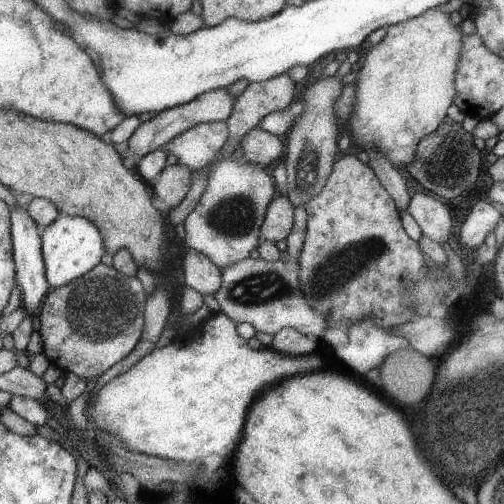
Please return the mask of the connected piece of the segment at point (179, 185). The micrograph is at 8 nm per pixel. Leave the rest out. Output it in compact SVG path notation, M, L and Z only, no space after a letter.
M185 165L165 166L151 184L155 198L162 200L171 210L174 209L186 197L191 174L191 168Z

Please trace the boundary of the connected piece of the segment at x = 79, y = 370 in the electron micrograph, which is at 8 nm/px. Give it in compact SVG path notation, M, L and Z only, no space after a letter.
M99 263L87 275L49 292L40 310L40 335L46 359L63 374L73 373L86 381L100 377L123 360L142 337L144 290L137 277L123 276Z

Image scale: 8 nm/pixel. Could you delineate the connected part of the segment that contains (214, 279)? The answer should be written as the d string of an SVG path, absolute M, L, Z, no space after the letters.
M190 249L184 256L184 282L186 287L200 292L202 295L216 295L222 283L222 272L210 258Z

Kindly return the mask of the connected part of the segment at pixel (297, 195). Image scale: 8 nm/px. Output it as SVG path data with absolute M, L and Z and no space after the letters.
M334 76L309 79L304 92L303 112L288 130L288 147L282 158L288 171L289 193L291 204L304 205L323 190L327 177L331 175L332 166L340 156L338 135L341 120L336 115L335 103L343 90L343 82Z

